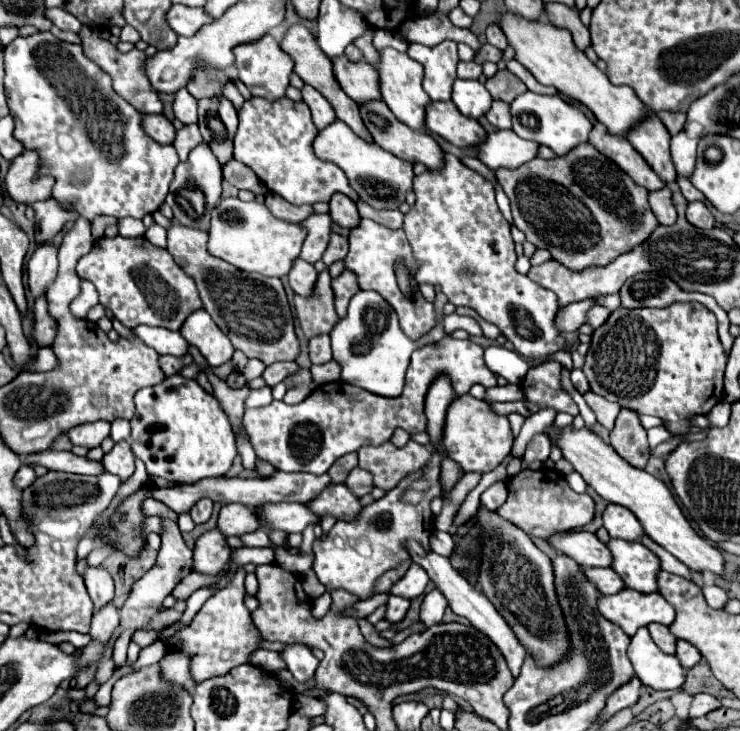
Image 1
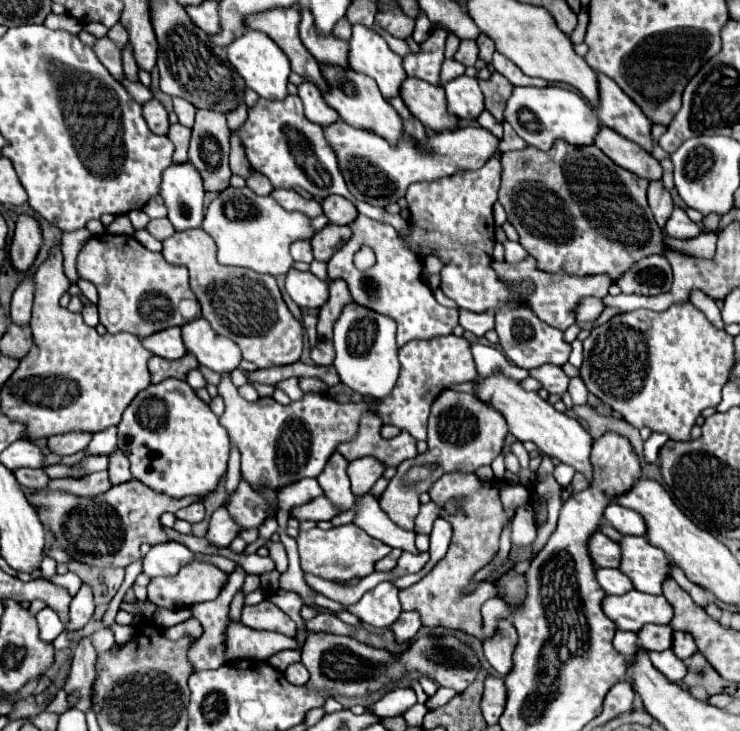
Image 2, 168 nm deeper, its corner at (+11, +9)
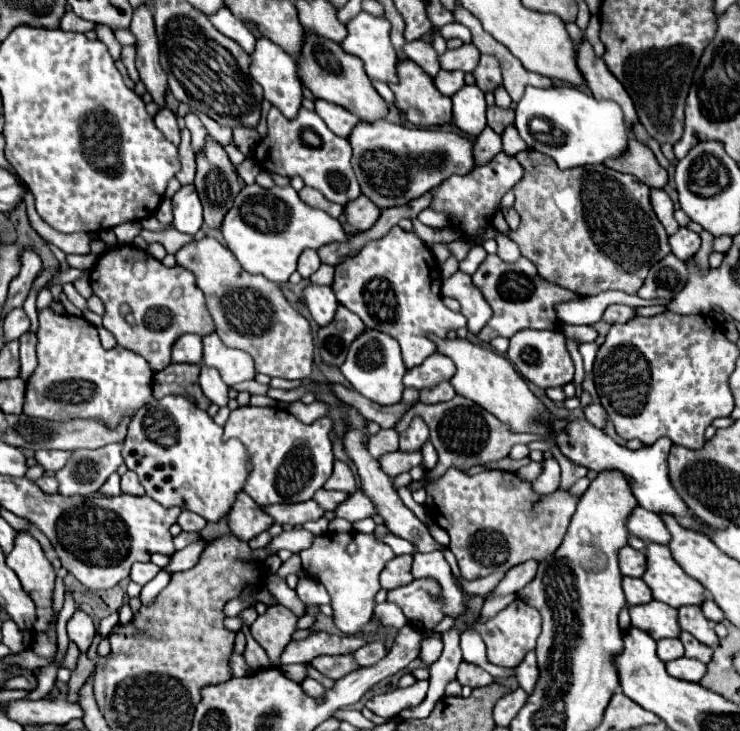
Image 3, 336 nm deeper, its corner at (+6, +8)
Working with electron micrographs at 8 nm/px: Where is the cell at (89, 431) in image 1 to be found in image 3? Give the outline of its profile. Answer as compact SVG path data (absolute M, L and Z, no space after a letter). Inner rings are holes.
M37 450L35 460L45 472L57 472L65 466L69 460L71 452L61 452L61 450Z

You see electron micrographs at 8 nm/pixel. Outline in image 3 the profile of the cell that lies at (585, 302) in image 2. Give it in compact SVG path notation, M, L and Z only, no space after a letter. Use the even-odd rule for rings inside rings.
M611 304L605 314L603 314L603 320L609 322L609 324L615 324L615 322L629 322L637 316L637 310L631 308L631 306L625 306L625 304Z

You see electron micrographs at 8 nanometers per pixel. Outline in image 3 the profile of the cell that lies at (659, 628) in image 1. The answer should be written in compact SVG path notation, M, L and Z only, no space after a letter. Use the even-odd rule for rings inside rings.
M659 640L657 642L657 656L663 660L663 662L671 662L671 660L677 660L677 658L683 658L685 650L683 650L683 644L681 640Z

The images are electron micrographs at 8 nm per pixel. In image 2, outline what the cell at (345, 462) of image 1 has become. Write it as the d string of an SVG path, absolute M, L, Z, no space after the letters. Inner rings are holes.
M336 451L328 459L324 471L318 477L318 483L320 483L326 499L330 499L336 507L340 507L342 513L350 511L352 505L354 505L354 495L350 491L350 481L348 481L348 475L346 475L346 465L348 465L348 461Z

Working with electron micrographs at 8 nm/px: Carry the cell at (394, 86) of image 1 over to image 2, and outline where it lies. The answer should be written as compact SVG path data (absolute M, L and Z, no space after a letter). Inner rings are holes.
M362 25L352 27L348 61L356 73L368 75L378 83L384 99L400 95L400 87L406 81L402 57L374 29Z

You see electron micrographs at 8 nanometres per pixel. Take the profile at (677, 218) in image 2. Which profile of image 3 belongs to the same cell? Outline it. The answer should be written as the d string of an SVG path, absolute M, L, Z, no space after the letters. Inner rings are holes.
M679 228L671 238L669 238L669 246L671 252L679 258L679 260L689 260L697 254L699 246L701 246L701 238L699 234L687 230L687 228Z

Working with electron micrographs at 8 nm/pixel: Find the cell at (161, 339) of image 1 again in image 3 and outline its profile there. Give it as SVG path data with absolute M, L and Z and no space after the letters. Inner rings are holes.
M185 334L173 346L173 362L201 364L203 360L203 344L197 334Z

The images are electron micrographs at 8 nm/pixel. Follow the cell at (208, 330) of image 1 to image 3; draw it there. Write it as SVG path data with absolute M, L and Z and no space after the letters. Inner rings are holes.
M217 334L203 338L203 364L217 368L227 386L255 378L253 358L243 350L225 346Z

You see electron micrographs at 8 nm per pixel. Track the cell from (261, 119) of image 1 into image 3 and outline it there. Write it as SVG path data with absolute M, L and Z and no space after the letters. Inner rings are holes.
M271 108L267 116L269 134L261 140L261 144L255 148L255 162L267 170L275 172L287 178L301 176L305 180L305 186L317 188L323 192L323 196L331 202L337 202L341 206L349 204L357 196L361 196L361 188L357 182L357 176L351 166L351 144L345 138L339 138L333 134L325 122L317 116L317 112L301 108L297 120L285 120L277 108Z

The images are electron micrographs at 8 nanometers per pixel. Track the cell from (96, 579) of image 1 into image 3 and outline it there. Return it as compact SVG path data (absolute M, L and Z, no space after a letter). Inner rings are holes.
M77 610L73 618L67 622L67 632L69 632L69 640L75 642L81 652L87 652L95 638L95 624L89 614Z

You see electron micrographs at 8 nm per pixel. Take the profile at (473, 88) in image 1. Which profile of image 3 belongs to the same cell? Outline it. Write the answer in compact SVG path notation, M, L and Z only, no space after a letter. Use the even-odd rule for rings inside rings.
M463 86L457 94L453 94L453 124L477 138L483 128L487 126L485 122L485 94L477 86Z

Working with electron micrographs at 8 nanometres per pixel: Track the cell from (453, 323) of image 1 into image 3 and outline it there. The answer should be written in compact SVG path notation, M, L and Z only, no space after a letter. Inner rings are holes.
M393 226L391 232L379 240L369 240L357 256L343 260L339 266L335 266L333 292L339 300L339 304L345 306L347 310L351 310L353 314L357 314L367 328L381 330L399 342L407 368L419 366L427 356L431 356L435 352L433 342L429 342L425 332L435 332L437 336L445 338L445 334L449 330L467 326L467 318L461 312L449 310L441 300L439 262L435 260L429 246L425 246L425 242L413 230L405 232L399 226Z

